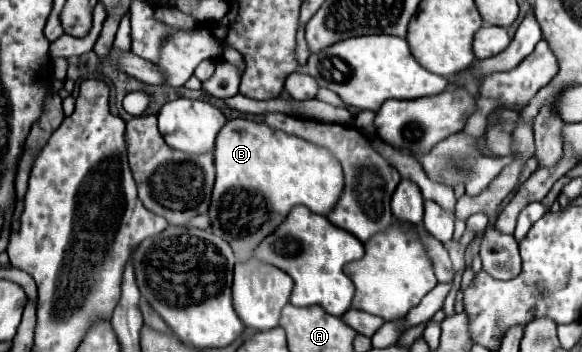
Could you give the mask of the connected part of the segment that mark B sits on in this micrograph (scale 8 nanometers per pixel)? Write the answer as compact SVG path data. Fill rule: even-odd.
M230 119L218 133L214 145L216 183L212 191L212 231L230 243L244 261L254 247L280 225L294 205L306 205L324 215L342 195L344 173L336 157L322 145L290 135L250 119Z

